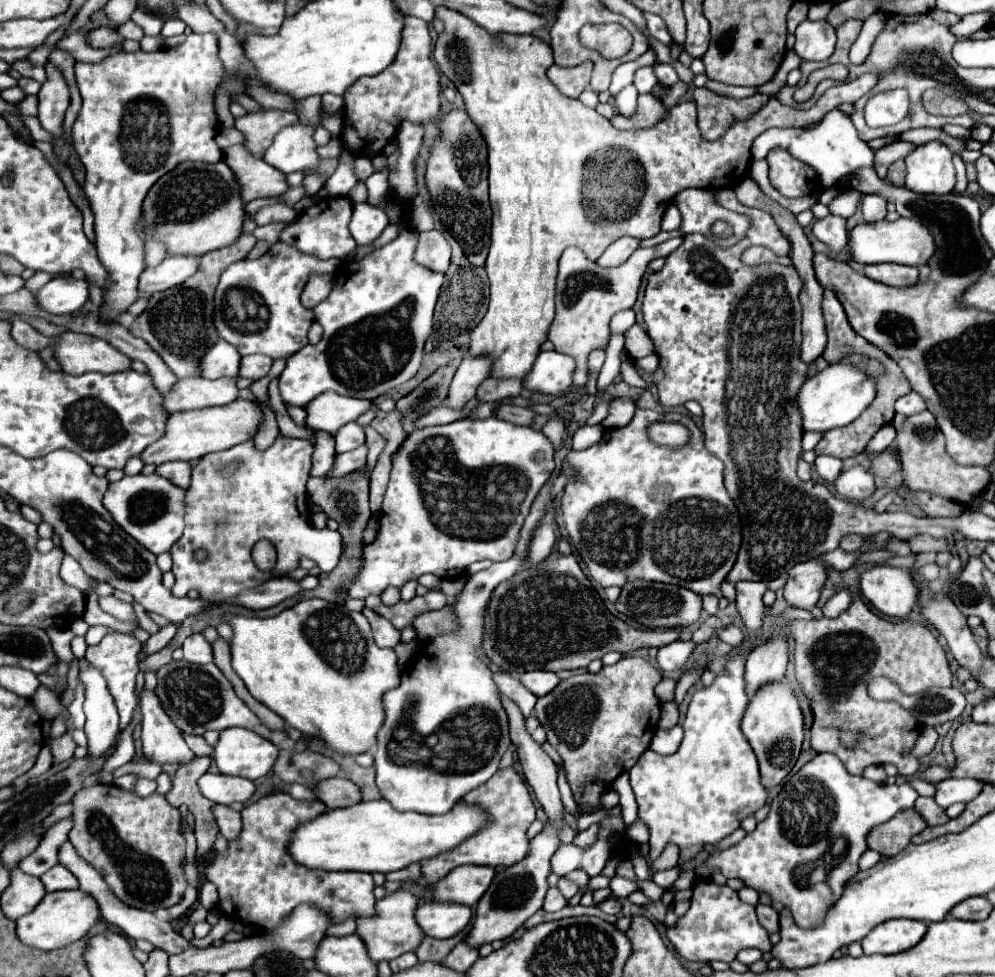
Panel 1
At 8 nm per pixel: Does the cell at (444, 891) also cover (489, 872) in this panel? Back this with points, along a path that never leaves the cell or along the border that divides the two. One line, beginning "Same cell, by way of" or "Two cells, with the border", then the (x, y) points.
Same cell, by way of (445, 892), (461, 885)

